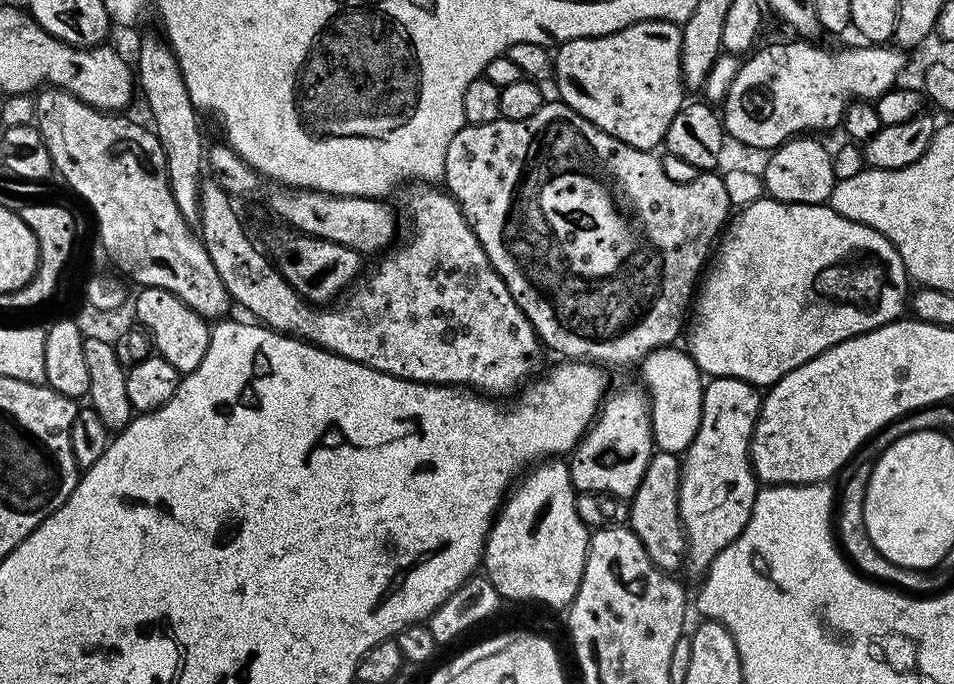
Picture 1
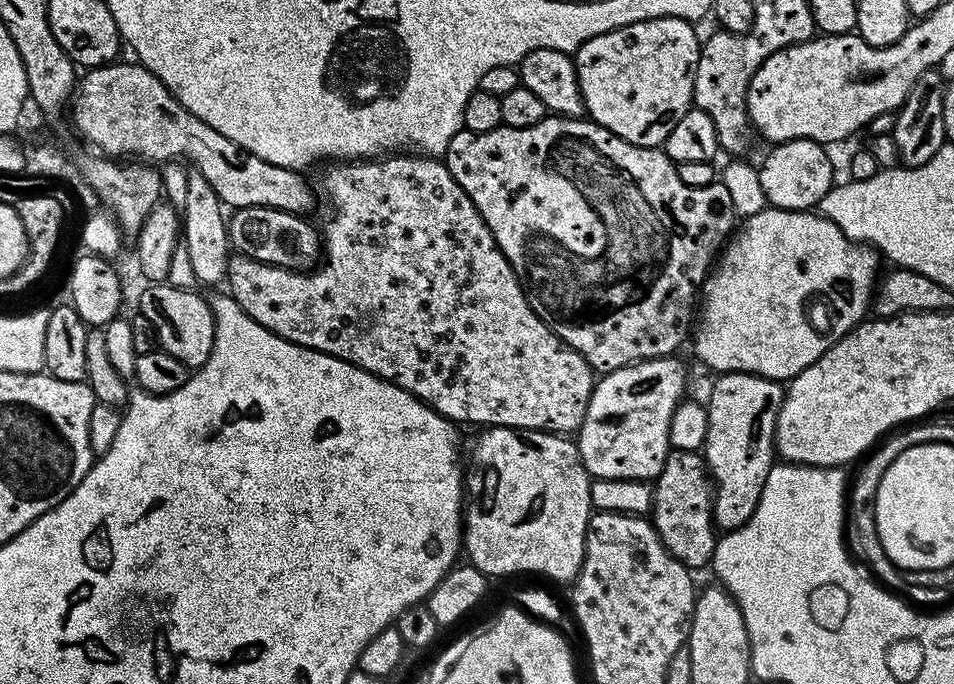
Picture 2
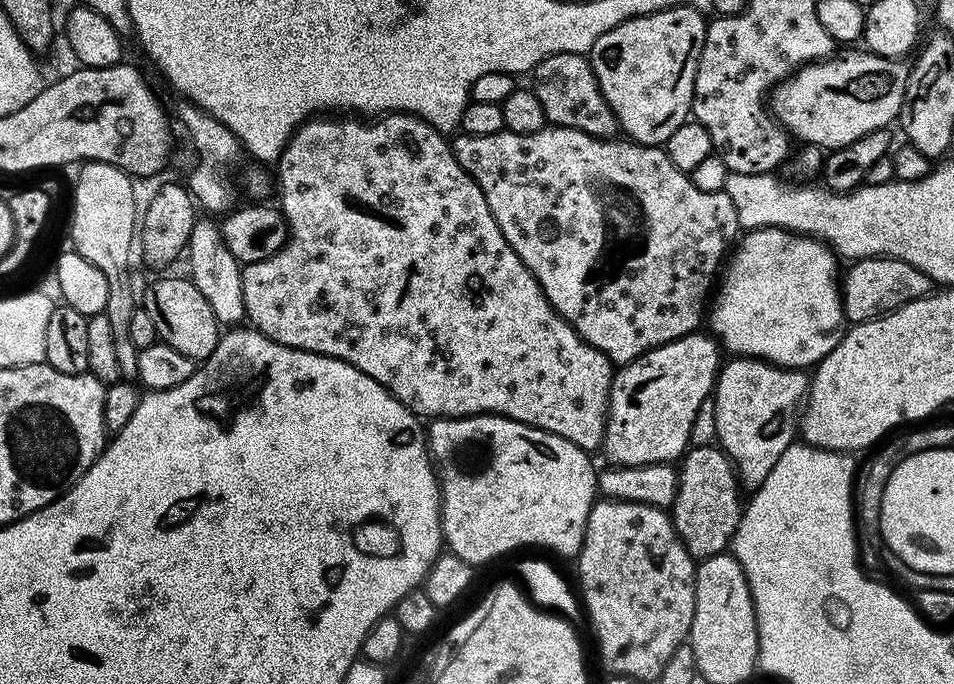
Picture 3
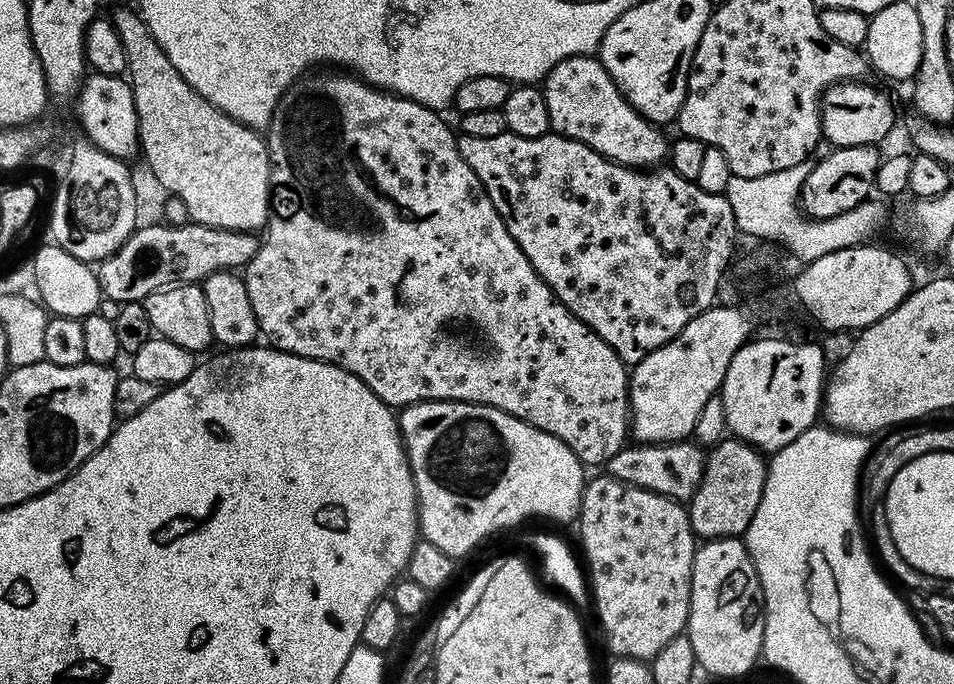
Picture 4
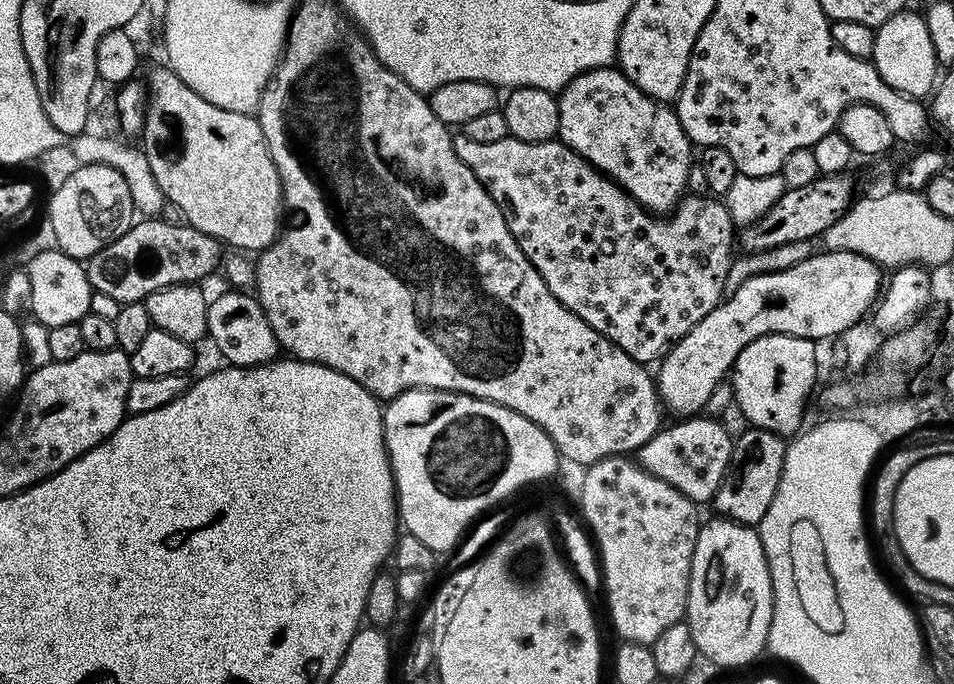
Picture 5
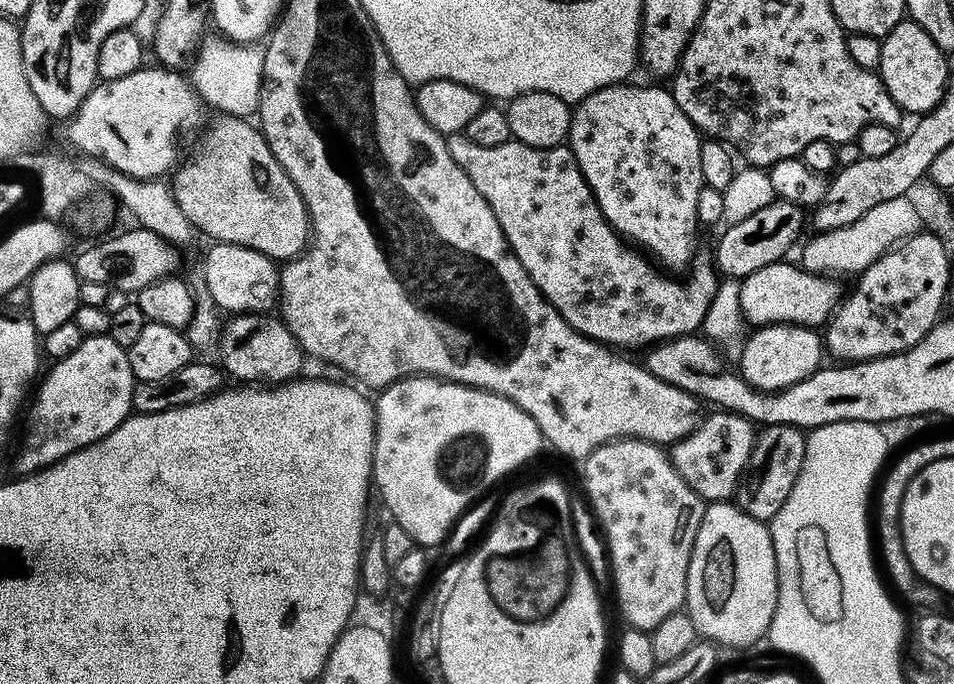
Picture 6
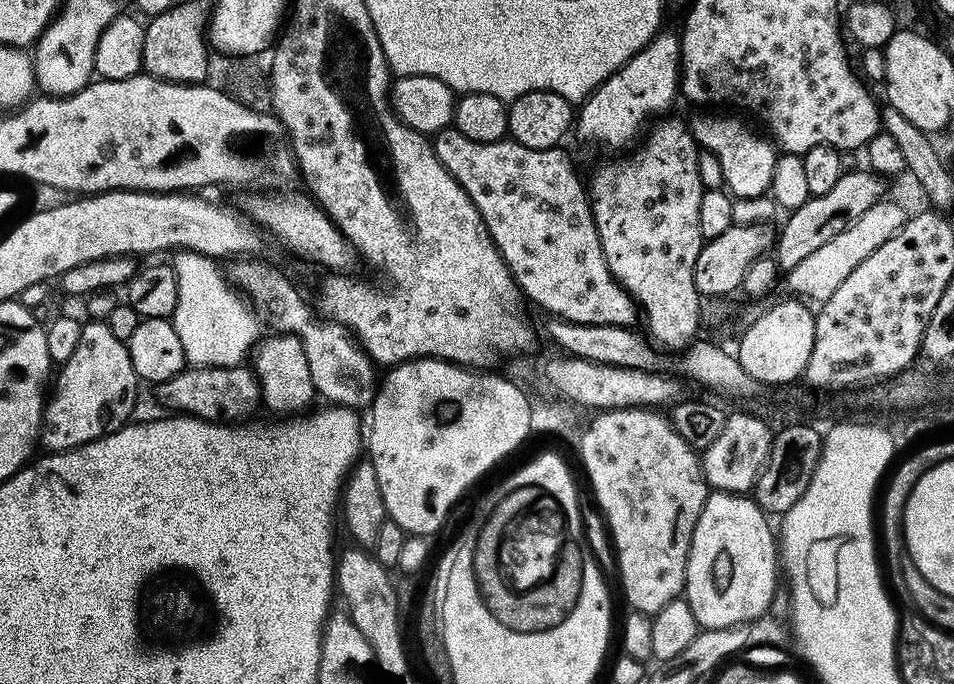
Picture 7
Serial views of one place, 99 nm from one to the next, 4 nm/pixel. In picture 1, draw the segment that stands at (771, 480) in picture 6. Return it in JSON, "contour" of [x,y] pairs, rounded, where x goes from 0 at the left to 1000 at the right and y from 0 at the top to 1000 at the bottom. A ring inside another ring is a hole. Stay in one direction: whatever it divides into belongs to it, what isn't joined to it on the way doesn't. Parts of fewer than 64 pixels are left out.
{"contour":[[[684,659],[681,681],[677,681],[677,693],[673,693],[673,705],[669,705],[669,716],[658,740],[657,770],[669,781],[669,792],[673,792],[677,810],[681,810],[681,822],[701,839],[712,838],[712,830],[718,829],[721,804],[721,788],[717,785],[711,746],[713,675],[710,662]]]}

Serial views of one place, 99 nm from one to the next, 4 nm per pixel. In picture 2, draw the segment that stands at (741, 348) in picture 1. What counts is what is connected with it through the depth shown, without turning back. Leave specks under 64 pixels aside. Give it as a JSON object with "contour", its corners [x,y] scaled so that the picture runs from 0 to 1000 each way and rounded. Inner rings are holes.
{"contour":[[[803,301],[798,310],[783,317],[775,329],[774,338],[762,352],[761,361],[754,370],[748,386],[748,396],[738,412],[736,437],[732,444],[732,478],[727,485],[731,523],[740,537],[747,538],[747,545],[751,547],[785,544],[791,550],[801,550],[804,556],[819,558],[829,556],[838,544],[848,538],[857,523],[862,523],[862,518],[866,518],[866,512],[870,512],[870,506],[877,503],[893,481],[907,472],[908,463],[911,461],[909,456],[912,456],[916,444],[918,417],[925,398],[922,386],[925,387],[925,376],[913,357],[900,357],[897,351],[892,351],[887,342],[883,342],[883,336],[878,336],[878,330],[873,322],[867,322],[865,316],[860,314],[858,308],[830,308]]]}

